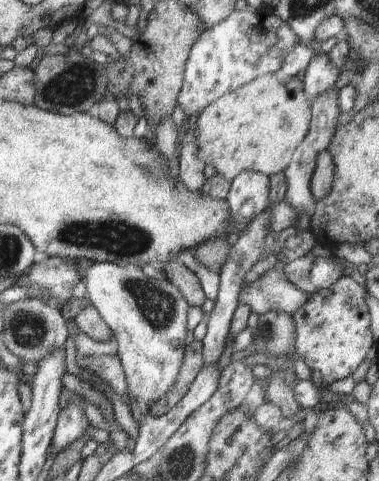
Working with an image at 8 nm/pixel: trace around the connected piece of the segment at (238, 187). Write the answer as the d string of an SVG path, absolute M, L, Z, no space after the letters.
M245 171L233 179L225 200L235 223L245 227L269 205L270 180L257 171Z

